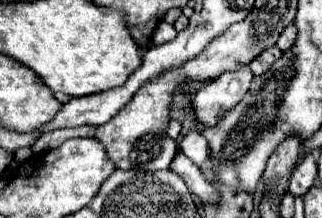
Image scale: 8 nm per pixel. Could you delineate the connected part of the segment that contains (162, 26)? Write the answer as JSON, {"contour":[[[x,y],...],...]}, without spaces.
{"contour":[[[158,23],[158,27],[154,29],[154,35],[152,35],[152,41],[156,43],[156,45],[160,45],[160,43],[166,43],[166,41],[172,41],[174,37],[176,37],[176,29],[174,29],[174,25],[170,25],[170,23]]]}

